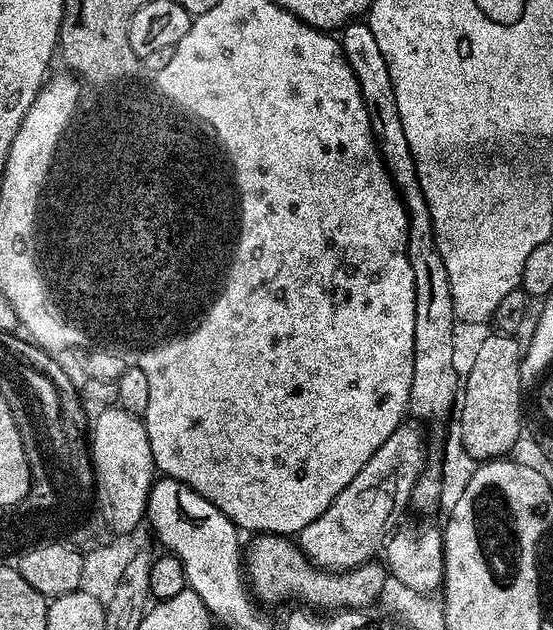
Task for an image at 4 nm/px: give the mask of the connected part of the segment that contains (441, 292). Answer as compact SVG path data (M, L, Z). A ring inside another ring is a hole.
M351 23L341 30L340 33L340 42L342 47L342 53L346 57L346 61L350 65L350 70L356 75L356 81L360 87L360 95L364 99L364 107L368 111L368 119L370 120L370 126L374 132L374 141L378 145L378 153L382 156L382 160L386 166L386 171L389 173L391 179L394 181L395 187L398 188L398 196L402 199L402 205L406 209L406 217L410 222L408 223L409 229L409 241L406 244L406 250L409 255L409 263L412 265L413 271L413 282L416 283L416 318L415 318L415 330L414 330L414 365L412 369L412 387L410 387L409 393L409 414L413 417L422 417L428 421L438 421L444 418L452 409L458 401L458 396L460 393L460 376L454 370L453 362L453 336L452 331L454 325L457 323L457 317L455 315L455 307L452 305L452 295L451 287L448 282L448 271L445 270L444 261L440 258L439 248L436 247L435 243L435 231L434 231L434 220L432 215L428 211L428 203L424 199L424 191L420 187L420 179L418 178L418 172L416 171L416 163L412 159L412 151L408 147L408 138L404 136L404 123L400 119L400 111L396 111L396 95L394 94L394 88L392 87L392 79L388 75L388 63L384 63L384 55L380 55L380 46L376 43L376 35L372 35L369 24L366 23Z

